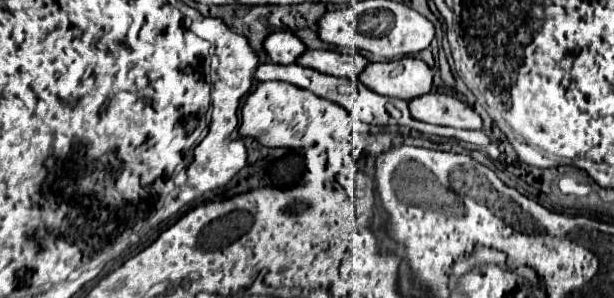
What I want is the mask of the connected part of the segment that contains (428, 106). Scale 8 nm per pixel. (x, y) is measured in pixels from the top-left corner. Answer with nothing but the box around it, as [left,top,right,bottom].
[409,92,481,130]

